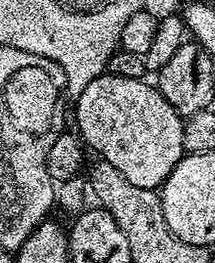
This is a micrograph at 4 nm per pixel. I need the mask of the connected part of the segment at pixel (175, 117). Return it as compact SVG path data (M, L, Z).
M105 73L90 81L90 85L86 85L86 89L82 89L82 93L75 96L74 103L77 127L75 130L81 140L91 150L93 147L103 162L114 165L114 169L118 169L122 177L126 177L132 184L142 189L156 191L163 187L166 177L174 173L174 165L178 165L178 161L186 153L182 145L184 119L151 82L130 77L114 77Z

